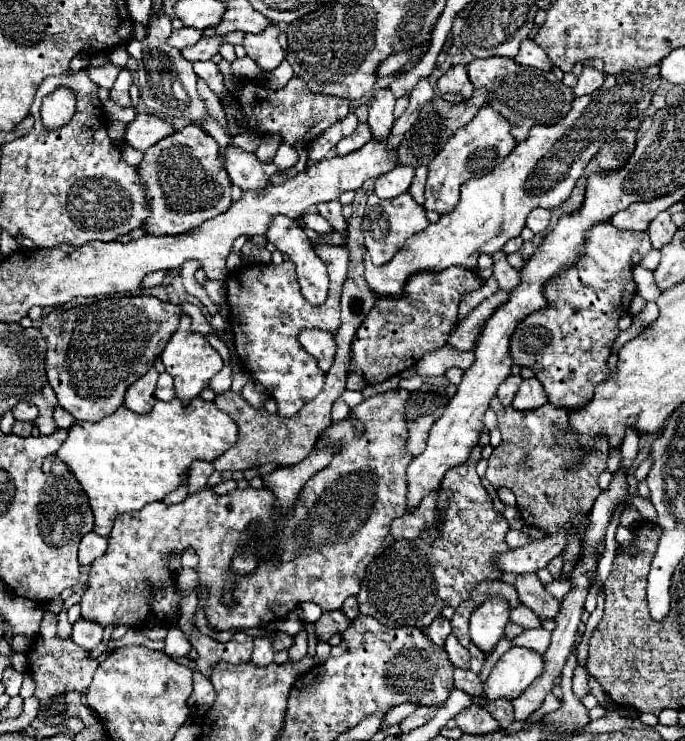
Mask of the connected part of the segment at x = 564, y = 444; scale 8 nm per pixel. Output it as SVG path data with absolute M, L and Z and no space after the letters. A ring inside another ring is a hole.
M496 397L490 407L498 415L502 443L488 459L486 479L494 489L508 487L514 491L524 523L546 531L546 535L554 535L570 519L588 515L600 495L598 475L606 469L606 439L598 439L594 451L586 455L578 443L578 433L570 427L568 409L546 403L532 411L516 411L514 407L502 407ZM578 459L584 461L582 467L578 467Z

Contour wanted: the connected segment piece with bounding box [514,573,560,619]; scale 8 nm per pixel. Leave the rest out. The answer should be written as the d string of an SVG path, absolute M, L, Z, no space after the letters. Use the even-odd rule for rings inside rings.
M526 573L526 575L516 575L516 591L520 595L520 601L530 607L540 619L554 619L558 615L560 601L550 597L544 591L542 581L538 579L536 573Z

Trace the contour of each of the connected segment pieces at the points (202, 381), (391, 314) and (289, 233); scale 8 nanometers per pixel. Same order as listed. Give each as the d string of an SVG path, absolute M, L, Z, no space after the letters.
M182 315L180 319L180 327L178 331L170 337L170 341L166 343L164 351L162 351L162 361L166 365L166 371L174 377L174 387L176 387L176 397L182 403L188 403L190 399L198 397L198 393L202 389L208 387L210 379L222 369L222 357L218 355L218 351L206 341L206 335L194 333L190 331L190 317Z
M450 267L448 271L440 273L418 273L412 279L408 279L406 289L402 297L398 299L378 299L368 317L362 321L354 335L352 343L352 359L350 359L350 371L360 371L366 379L366 383L382 383L388 377L400 375L402 371L410 369L414 363L422 359L424 353L440 349L444 341L450 337L452 327L456 325L456 315L458 315L458 303L460 297L472 289L478 289L482 281L474 275L474 271L466 271L462 267Z
M278 215L272 221L266 239L294 261L304 299L310 305L324 305L328 295L328 271L314 253L314 245L308 241L304 229L296 221Z

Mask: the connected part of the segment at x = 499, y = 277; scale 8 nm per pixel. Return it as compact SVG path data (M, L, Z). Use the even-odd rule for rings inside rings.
M504 251L494 253L496 265L494 265L494 275L492 277L498 281L498 291L510 291L510 289L514 289L520 283L518 271L510 263L506 263L504 257L506 257Z

